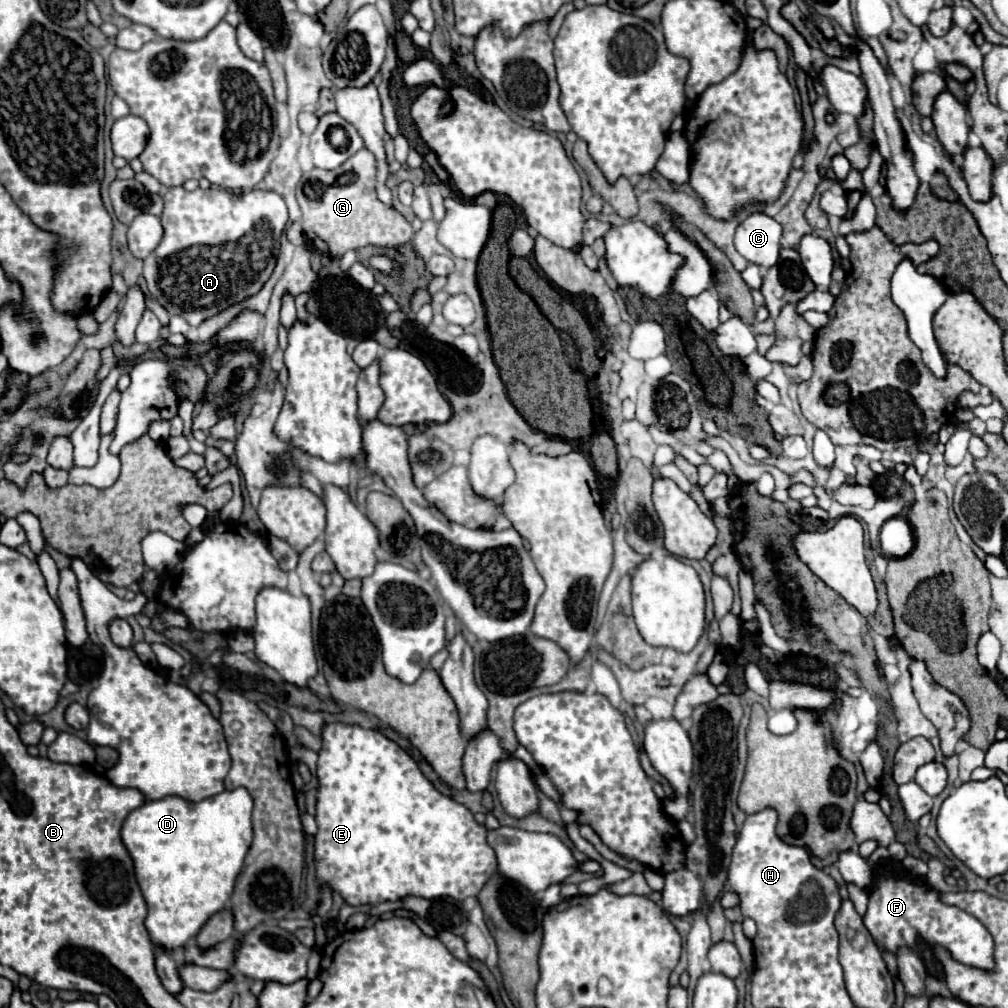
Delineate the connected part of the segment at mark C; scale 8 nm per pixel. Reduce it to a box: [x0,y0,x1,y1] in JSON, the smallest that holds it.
[735,214,781,268]

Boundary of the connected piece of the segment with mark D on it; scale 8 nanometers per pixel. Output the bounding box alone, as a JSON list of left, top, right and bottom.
[121,788,253,950]

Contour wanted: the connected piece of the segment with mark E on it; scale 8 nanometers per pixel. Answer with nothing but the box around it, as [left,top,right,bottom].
[315,724,497,906]

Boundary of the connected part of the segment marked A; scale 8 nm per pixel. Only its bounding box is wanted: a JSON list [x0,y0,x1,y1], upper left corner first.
[143,168,287,326]

